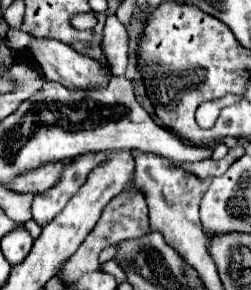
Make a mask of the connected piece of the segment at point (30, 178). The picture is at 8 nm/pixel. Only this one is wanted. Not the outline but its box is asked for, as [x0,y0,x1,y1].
[16,163,64,193]

